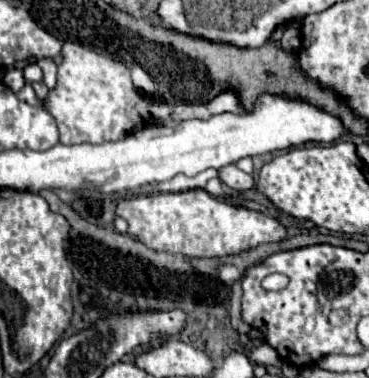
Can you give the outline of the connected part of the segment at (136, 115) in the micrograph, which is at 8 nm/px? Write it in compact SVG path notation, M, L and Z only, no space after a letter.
M65 44L61 54L63 64L57 70L57 86L49 92L47 102L37 100L31 84L25 84L17 92L17 96L31 106L47 108L47 112L57 120L63 144L103 144L109 140L121 140L133 130L135 124L147 124L153 120L161 120L165 124L173 120L179 122L189 118L209 118L221 112L243 112L243 108L239 106L239 96L235 92L223 92L203 106L157 102L153 98L147 98L133 86L129 68L125 64L113 62L111 58L95 54L79 44Z

